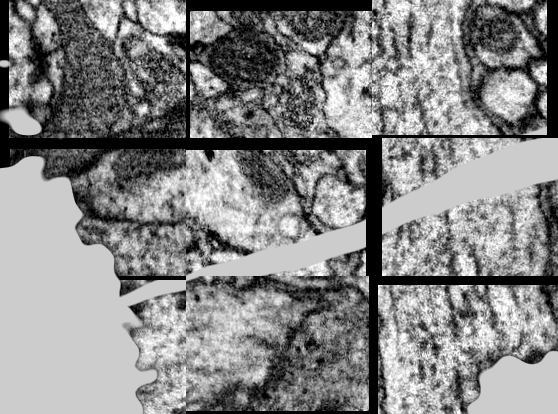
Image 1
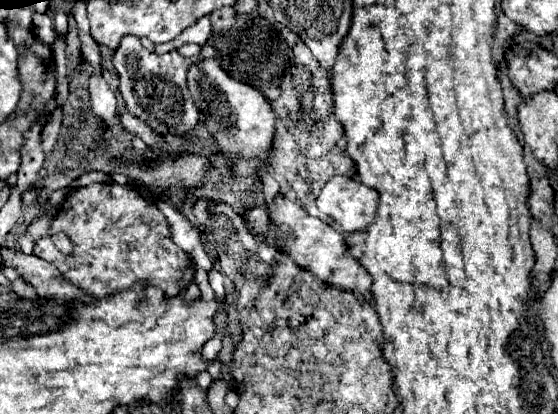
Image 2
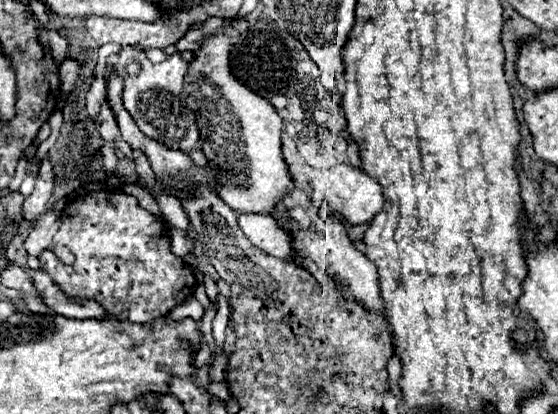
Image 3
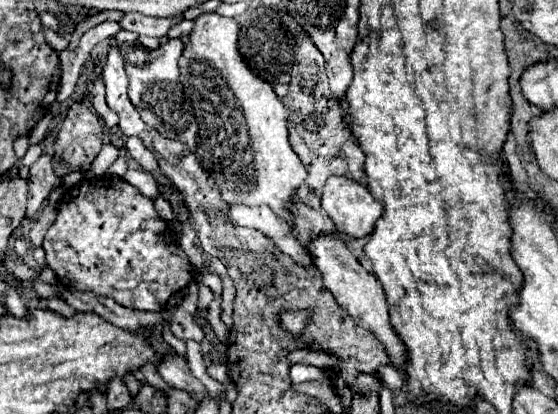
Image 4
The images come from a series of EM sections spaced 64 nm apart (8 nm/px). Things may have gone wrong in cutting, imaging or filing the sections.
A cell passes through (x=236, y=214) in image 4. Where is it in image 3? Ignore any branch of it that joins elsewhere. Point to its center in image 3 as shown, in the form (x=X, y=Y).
(x=262, y=230)

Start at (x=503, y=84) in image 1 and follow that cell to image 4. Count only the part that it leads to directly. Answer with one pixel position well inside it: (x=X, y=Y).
(x=557, y=138)

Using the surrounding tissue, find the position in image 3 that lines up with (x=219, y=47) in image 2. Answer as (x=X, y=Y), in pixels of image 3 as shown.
(x=219, y=58)

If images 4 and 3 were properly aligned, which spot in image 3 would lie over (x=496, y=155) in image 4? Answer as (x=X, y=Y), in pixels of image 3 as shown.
(x=496, y=144)

